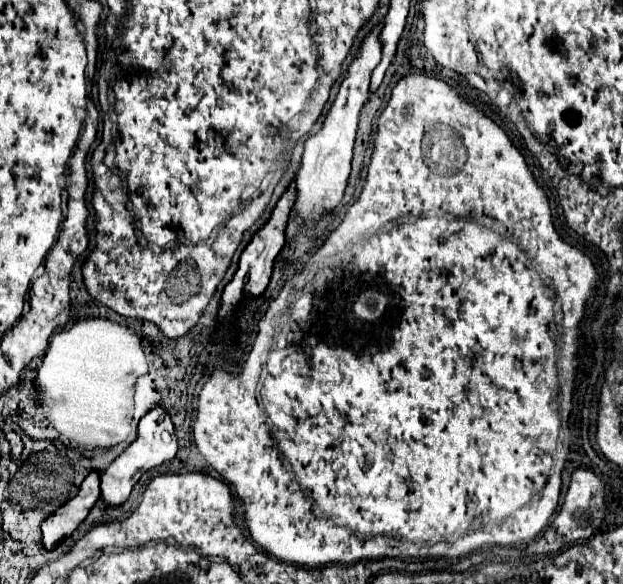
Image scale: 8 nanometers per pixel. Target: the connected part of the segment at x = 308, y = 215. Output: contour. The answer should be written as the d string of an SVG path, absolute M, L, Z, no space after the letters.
M383 21L377 23L377 27L363 39L355 59L349 63L347 75L339 85L337 97L321 129L305 141L301 169L297 171L297 201L293 205L293 213L297 213L301 221L305 223L317 221L323 213L331 211L345 193L347 179L351 173L351 157L353 157L353 143L355 143L355 133L357 133L357 121L359 121L361 109L367 105L371 97L371 91L369 91L371 73L381 63L381 39L379 39L381 27L383 27Z

